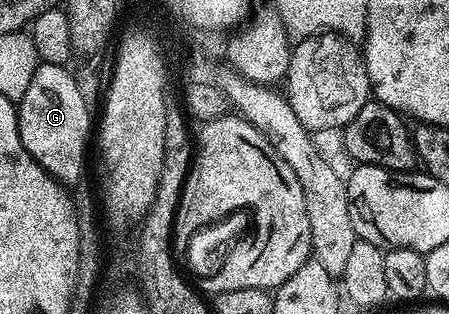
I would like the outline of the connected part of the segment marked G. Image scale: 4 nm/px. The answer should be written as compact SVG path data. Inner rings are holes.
M40 63L23 97L17 101L19 133L25 150L44 170L64 186L70 186L81 176L85 166L87 140L93 130L93 120L85 96L64 65Z

